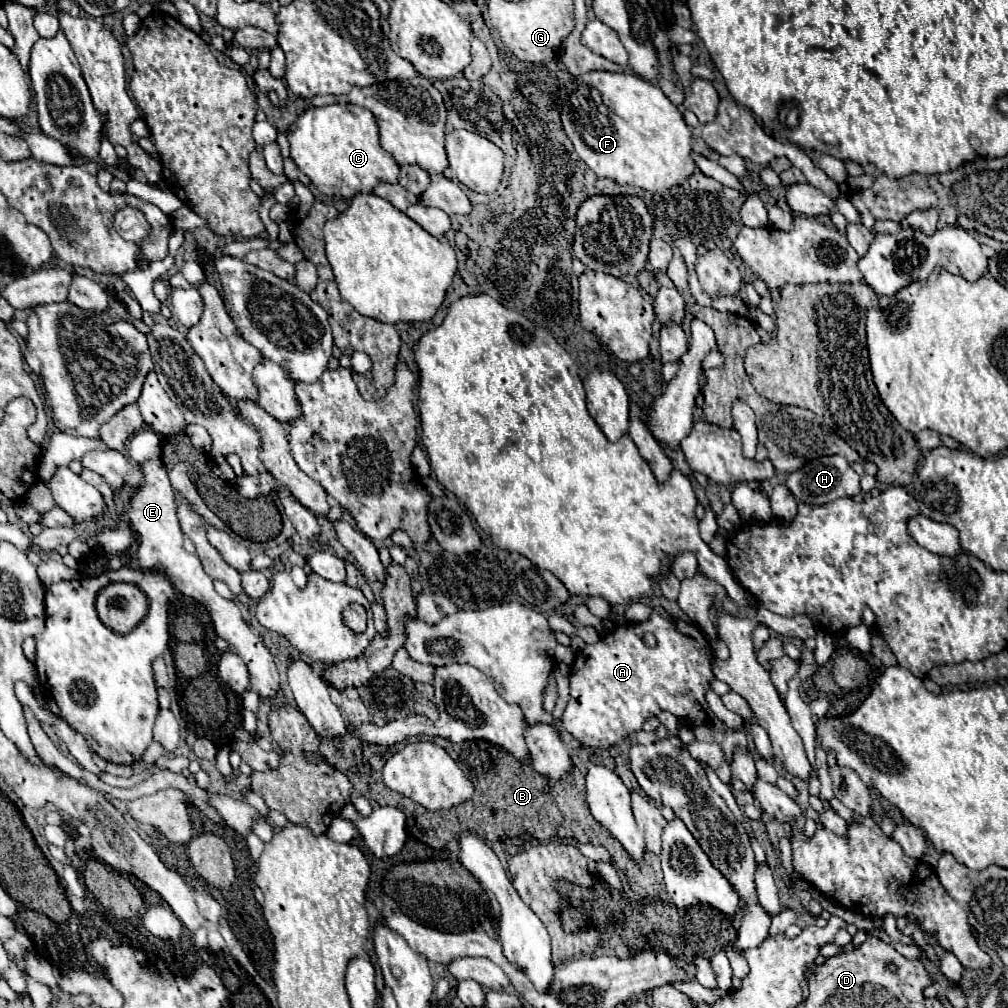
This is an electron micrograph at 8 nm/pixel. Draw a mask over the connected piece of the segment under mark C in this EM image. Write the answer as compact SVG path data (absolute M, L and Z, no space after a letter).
M357 105L309 107L289 127L291 159L311 179L319 193L329 197L353 199L357 193L369 193L377 183L395 183L399 165L393 155L379 145L379 129L371 111Z

